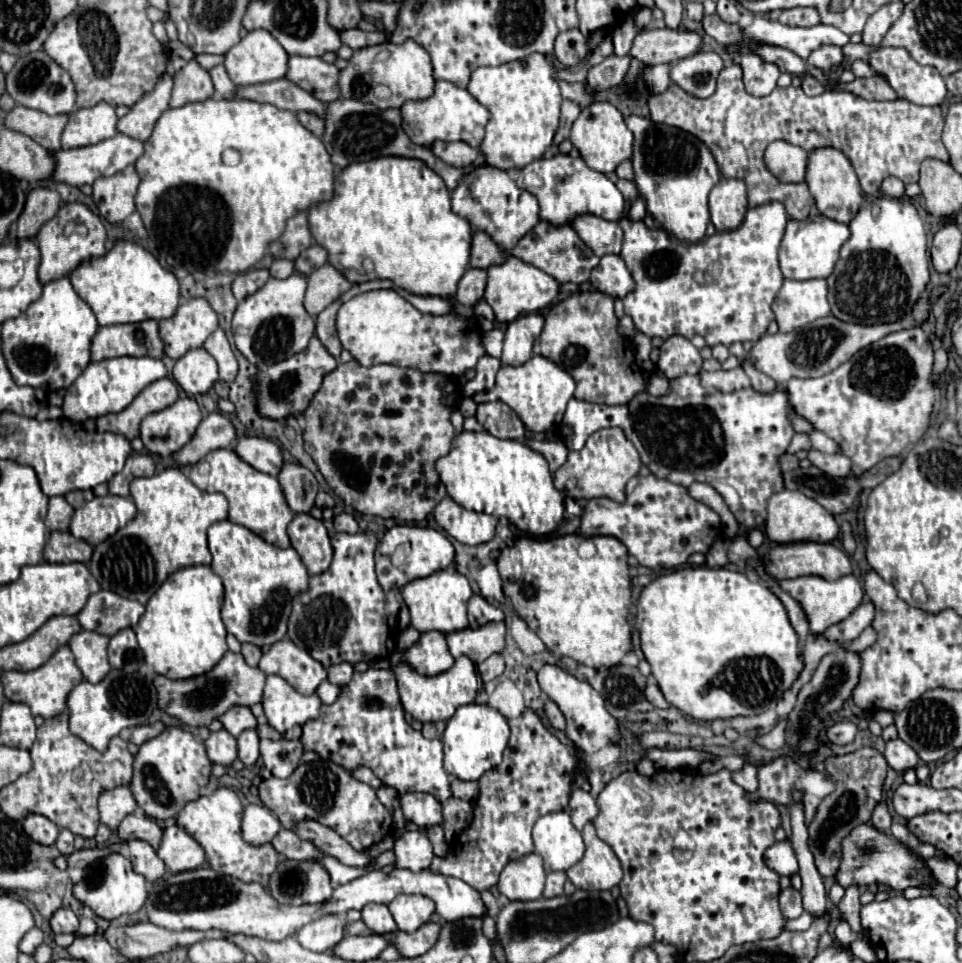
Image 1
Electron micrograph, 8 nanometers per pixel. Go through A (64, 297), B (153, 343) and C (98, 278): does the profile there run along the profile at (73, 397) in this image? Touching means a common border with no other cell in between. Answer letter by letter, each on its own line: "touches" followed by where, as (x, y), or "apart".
A: touches (78, 375)
B: touches (127, 355)
C: apart

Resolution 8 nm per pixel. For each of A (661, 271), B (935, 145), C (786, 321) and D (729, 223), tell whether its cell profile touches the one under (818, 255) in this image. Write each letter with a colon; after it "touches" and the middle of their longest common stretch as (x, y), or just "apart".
A: touches (778, 251)
B: touches (800, 220)
C: touches (805, 279)
D: apart

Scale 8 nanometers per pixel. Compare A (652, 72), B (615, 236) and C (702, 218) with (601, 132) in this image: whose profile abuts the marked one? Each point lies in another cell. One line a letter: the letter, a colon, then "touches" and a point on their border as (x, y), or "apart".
A: apart
B: apart
C: touches (633, 136)

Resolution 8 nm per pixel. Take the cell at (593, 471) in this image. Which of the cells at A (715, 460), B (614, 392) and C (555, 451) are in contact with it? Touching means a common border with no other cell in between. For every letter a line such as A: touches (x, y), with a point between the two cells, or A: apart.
A: touches (625, 437)
B: apart
C: touches (562, 463)

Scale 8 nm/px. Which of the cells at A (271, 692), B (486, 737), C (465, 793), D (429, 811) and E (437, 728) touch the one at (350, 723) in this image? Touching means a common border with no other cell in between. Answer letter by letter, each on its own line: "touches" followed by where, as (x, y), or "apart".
A: touches (315, 718)
B: touches (442, 758)
C: touches (449, 786)
D: touches (424, 792)
E: touches (428, 737)

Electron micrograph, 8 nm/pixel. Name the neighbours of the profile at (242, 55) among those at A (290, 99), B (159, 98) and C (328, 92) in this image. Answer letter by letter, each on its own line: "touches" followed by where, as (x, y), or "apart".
A: touches (261, 82)
B: apart
C: touches (288, 66)

